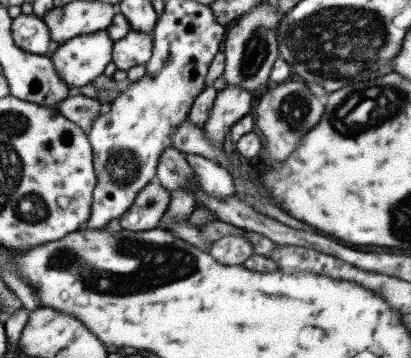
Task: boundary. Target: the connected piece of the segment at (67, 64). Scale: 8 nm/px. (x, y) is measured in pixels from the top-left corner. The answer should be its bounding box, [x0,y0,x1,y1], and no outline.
[50,30,114,90]

